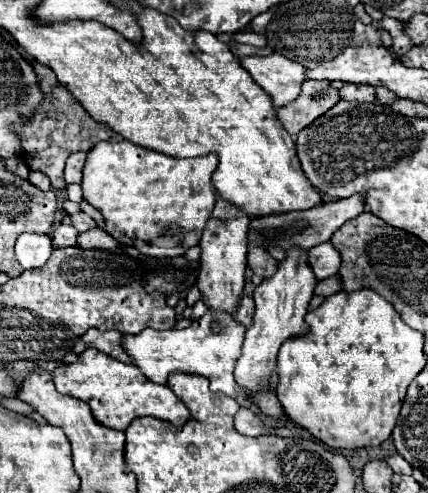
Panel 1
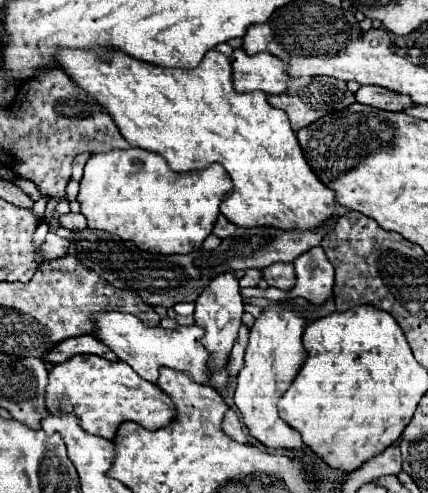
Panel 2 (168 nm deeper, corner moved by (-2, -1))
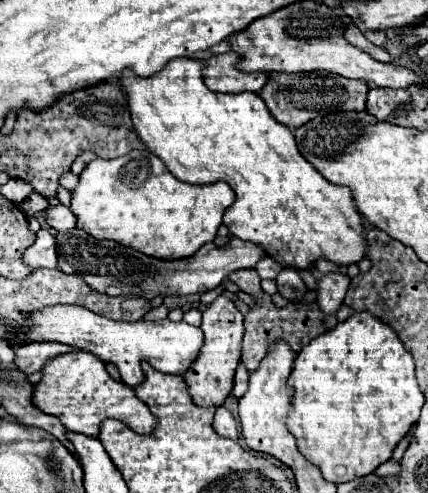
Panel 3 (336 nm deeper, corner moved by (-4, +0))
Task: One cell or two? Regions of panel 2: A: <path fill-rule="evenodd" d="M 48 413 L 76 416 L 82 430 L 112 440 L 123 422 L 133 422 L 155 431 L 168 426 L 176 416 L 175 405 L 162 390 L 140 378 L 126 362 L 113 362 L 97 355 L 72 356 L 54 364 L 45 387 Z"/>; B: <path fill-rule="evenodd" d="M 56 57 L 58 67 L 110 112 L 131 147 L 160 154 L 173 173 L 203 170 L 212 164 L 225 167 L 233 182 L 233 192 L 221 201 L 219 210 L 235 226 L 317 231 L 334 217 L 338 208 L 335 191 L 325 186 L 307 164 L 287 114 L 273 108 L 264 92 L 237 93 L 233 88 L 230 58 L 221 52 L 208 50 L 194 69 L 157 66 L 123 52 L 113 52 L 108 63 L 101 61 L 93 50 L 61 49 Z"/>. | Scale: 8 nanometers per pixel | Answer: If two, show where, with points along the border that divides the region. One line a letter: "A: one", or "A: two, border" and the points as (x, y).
A: one
B: one

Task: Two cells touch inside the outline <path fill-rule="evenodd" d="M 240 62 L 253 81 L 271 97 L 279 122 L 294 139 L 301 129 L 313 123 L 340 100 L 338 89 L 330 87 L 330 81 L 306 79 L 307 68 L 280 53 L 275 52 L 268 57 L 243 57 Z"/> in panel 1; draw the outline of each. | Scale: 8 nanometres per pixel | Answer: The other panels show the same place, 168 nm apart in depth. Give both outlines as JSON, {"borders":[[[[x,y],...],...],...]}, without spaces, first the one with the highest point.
{"borders":[[[[277,52],[268,57],[243,57],[240,62],[253,81],[271,97],[274,108],[288,105],[301,94],[307,73],[301,63]]],[[[306,79],[302,83],[301,94],[295,101],[276,108],[279,122],[292,138],[295,139],[301,129],[339,102],[338,89],[333,89],[329,84],[328,80]]]]}

